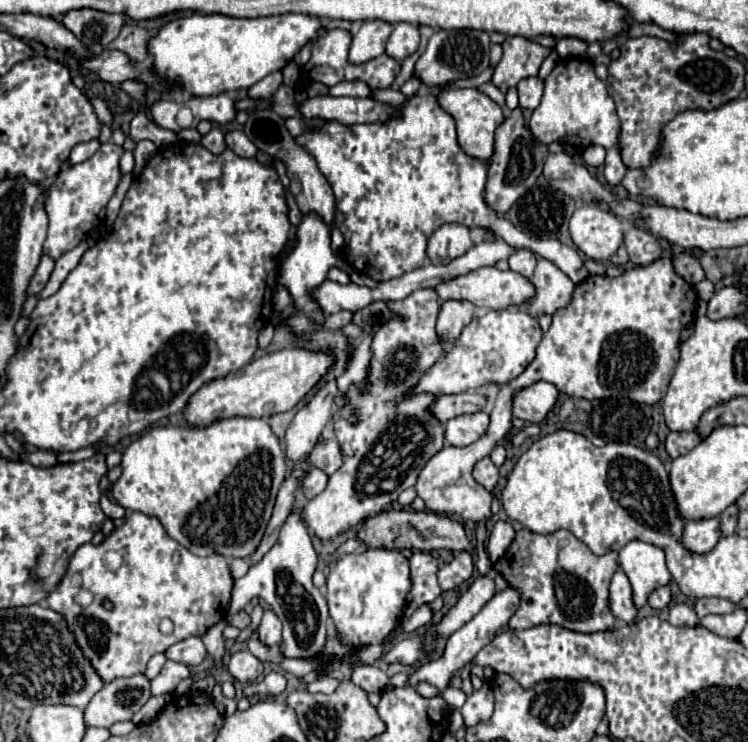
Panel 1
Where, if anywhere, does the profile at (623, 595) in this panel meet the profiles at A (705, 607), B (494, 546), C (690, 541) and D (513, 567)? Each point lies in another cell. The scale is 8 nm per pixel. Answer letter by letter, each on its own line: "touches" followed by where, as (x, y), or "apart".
A: apart
B: apart
C: apart
D: touches (609, 598)

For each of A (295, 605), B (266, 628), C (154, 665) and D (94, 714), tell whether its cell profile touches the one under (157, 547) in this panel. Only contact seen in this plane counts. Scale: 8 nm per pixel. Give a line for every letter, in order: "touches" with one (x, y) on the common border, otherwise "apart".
A: touches (230, 597)
B: apart
C: touches (150, 658)
D: touches (124, 677)

